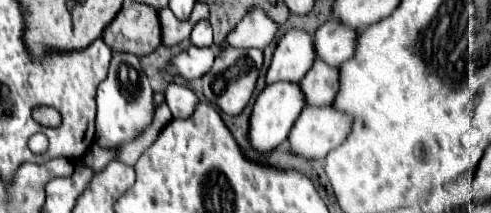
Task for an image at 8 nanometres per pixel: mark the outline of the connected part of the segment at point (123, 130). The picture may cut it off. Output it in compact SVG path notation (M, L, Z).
M113 52L107 78L97 88L97 118L95 118L95 142L101 148L119 148L137 140L153 122L155 102L153 88L139 66L139 58L133 54Z

